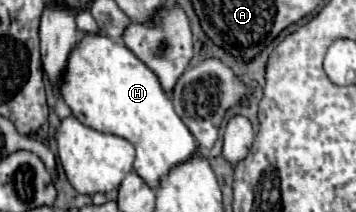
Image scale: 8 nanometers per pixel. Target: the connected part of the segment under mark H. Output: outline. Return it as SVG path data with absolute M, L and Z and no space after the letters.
M84 34L76 50L70 54L60 96L70 106L72 114L104 134L120 136L134 144L136 160L134 172L156 190L168 172L188 162L198 144L184 122L172 108L158 76L144 66L120 40L110 40L104 34Z

